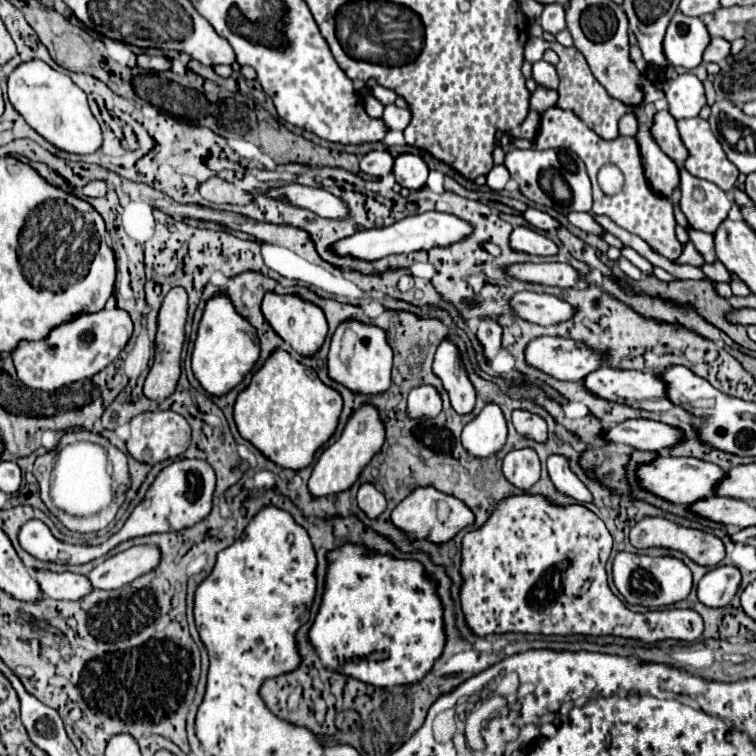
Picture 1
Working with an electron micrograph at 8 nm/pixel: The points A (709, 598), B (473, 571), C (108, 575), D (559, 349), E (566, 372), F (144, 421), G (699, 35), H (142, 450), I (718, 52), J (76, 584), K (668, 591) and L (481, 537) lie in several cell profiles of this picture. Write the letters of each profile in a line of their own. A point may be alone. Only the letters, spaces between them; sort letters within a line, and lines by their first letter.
A
B L
C
D E
F H
G
I
J
K

